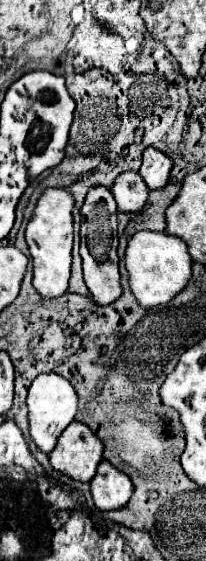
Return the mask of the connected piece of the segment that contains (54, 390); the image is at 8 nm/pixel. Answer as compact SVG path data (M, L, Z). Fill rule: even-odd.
M42 373L38 375L30 389L28 389L28 409L30 409L30 433L34 443L44 451L50 453L60 437L60 433L74 421L76 409L78 409L78 395L72 387L72 383L58 375L58 373Z

